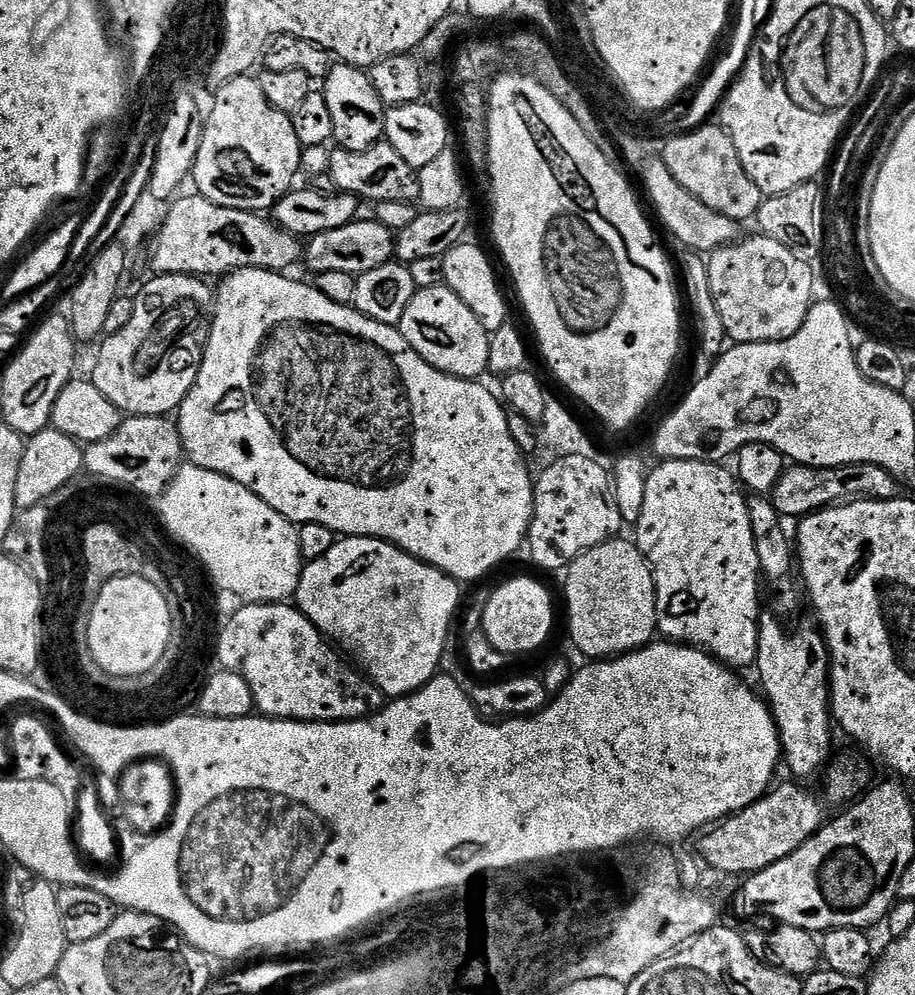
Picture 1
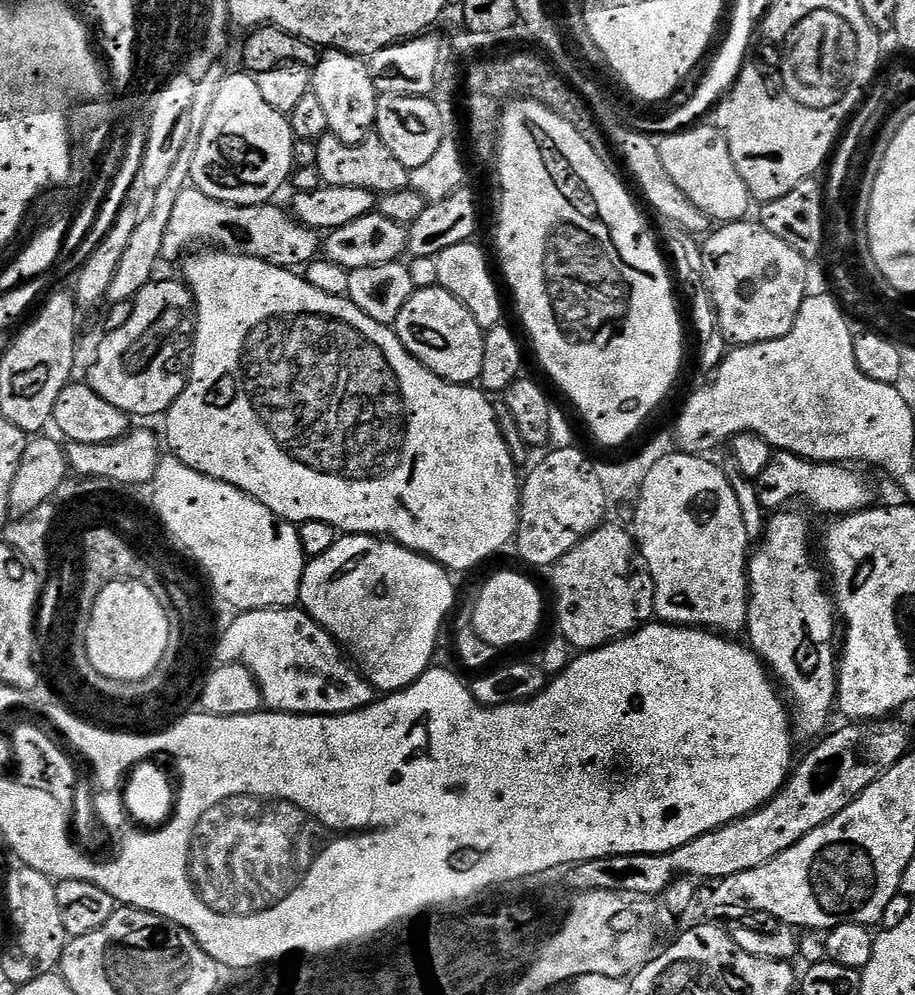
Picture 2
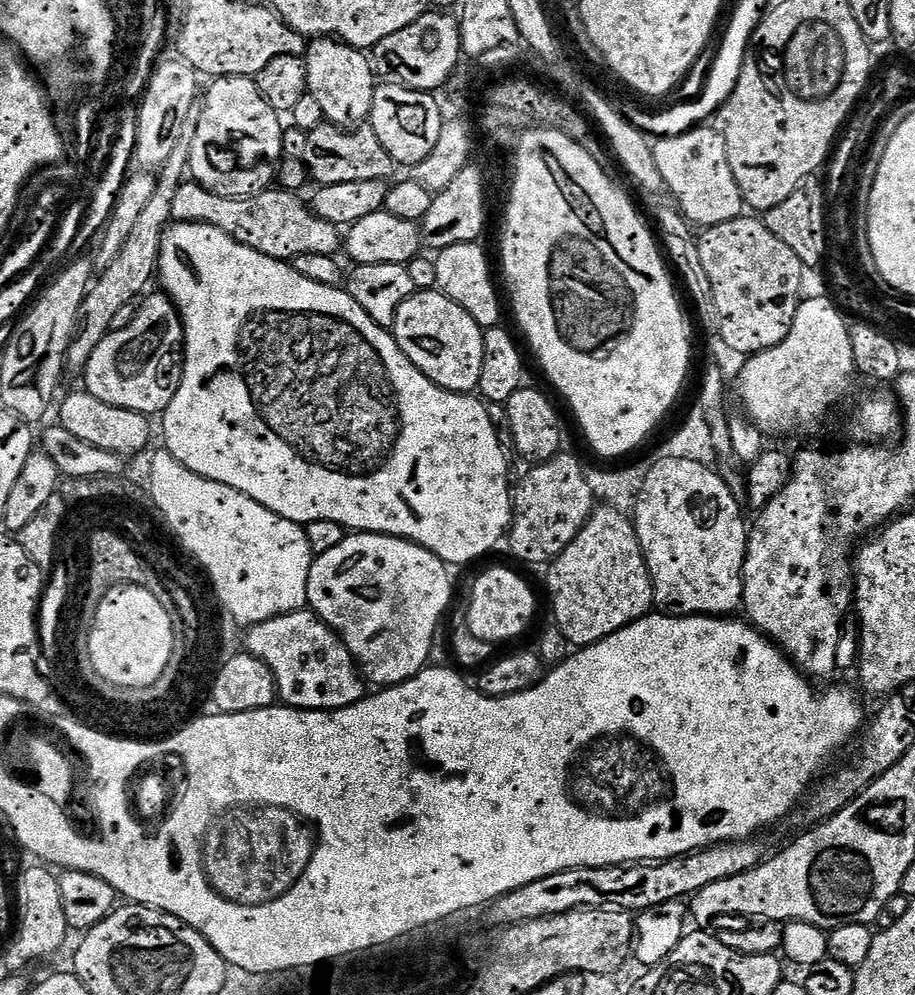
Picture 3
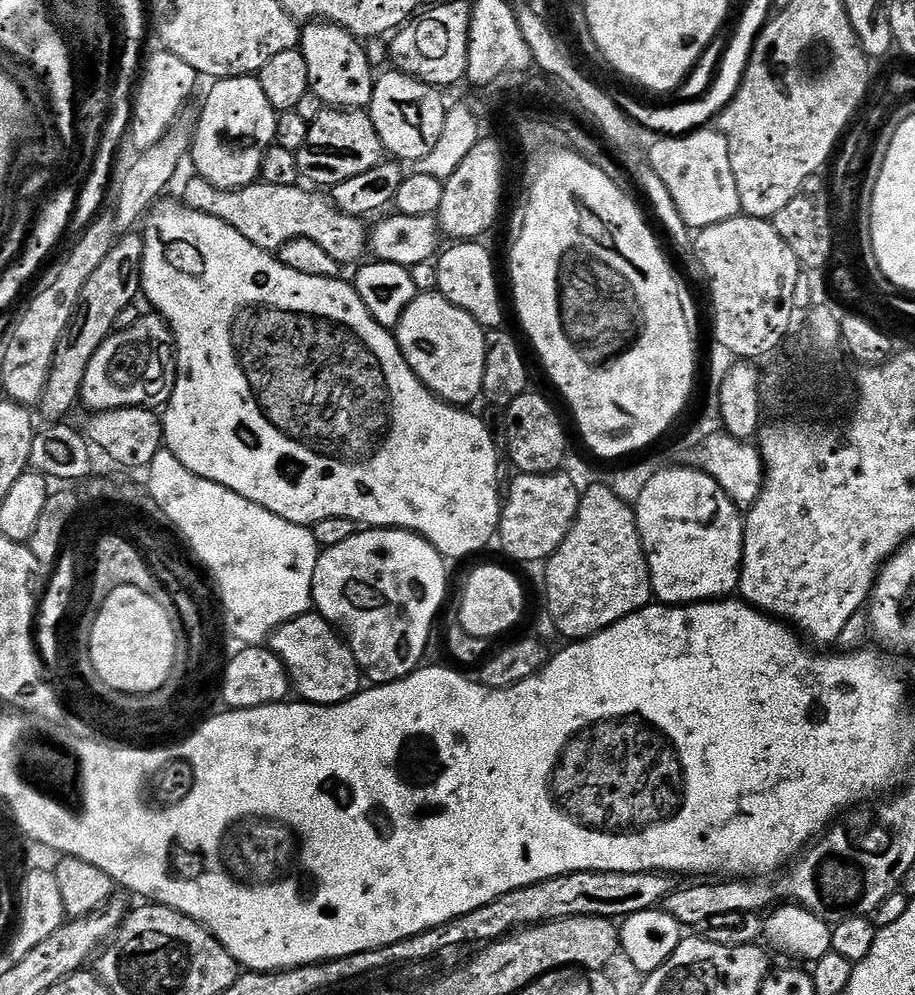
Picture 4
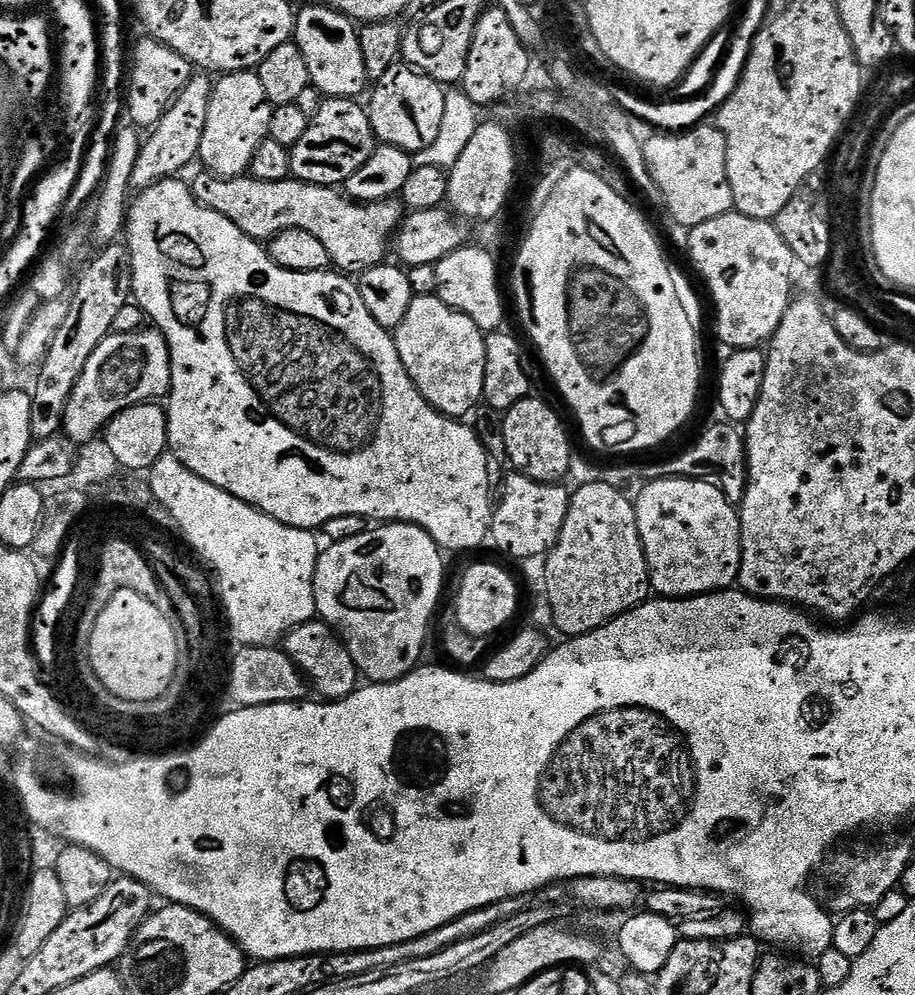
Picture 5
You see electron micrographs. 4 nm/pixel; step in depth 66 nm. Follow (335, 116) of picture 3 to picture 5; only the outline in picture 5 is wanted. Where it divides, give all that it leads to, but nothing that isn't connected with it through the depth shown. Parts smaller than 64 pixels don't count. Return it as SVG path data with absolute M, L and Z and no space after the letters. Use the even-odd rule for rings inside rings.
M322 2L308 4L296 12L294 42L306 58L310 69L311 86L324 98L351 100L363 97L364 87L369 87L366 62L362 58L362 46L357 21L351 20L336 8L327 8Z

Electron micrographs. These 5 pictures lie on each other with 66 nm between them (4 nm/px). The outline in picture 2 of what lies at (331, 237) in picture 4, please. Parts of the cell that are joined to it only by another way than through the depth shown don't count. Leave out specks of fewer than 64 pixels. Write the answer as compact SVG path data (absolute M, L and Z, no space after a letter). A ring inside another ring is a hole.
M194 186L184 187L178 194L165 238L162 239L161 257L165 261L179 261L185 253L197 247L196 240L201 240L204 243L201 245L231 252L234 256L258 258L279 268L303 269L321 255L321 233L306 227L287 207L279 208L278 205L269 202L258 206L238 206L230 202L218 202L218 198L210 198L210 194L202 194L202 190Z

